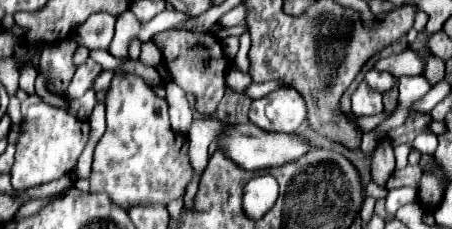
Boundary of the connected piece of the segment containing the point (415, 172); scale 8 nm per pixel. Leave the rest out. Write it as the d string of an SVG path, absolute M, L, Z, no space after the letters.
M407 166L401 172L393 172L391 178L387 180L385 188L391 190L391 188L399 188L399 186L409 186L409 188L415 190L415 186L419 186L421 174L423 174L421 166Z

